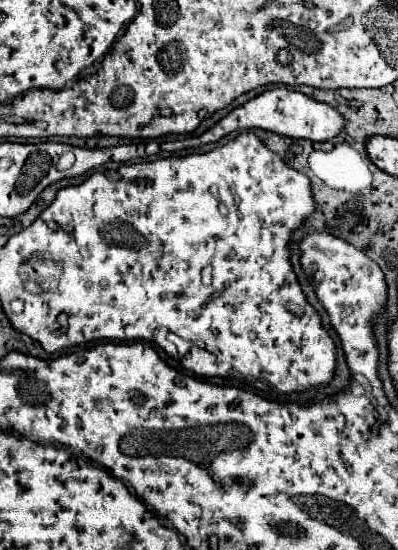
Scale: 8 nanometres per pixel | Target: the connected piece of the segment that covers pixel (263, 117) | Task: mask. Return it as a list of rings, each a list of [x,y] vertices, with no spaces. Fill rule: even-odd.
[[[274,88],[274,90],[262,92],[260,96],[248,100],[244,106],[232,110],[228,116],[224,116],[218,124],[214,124],[202,136],[193,137],[189,135],[184,139],[177,140],[176,152],[190,147],[210,144],[210,142],[218,142],[220,138],[228,136],[234,130],[252,130],[252,128],[270,130],[270,132],[290,136],[290,138],[306,138],[306,140],[312,140],[312,142],[326,142],[326,140],[336,138],[346,128],[346,120],[330,104],[316,102],[316,100],[308,98],[306,94],[290,90],[290,88]]]

